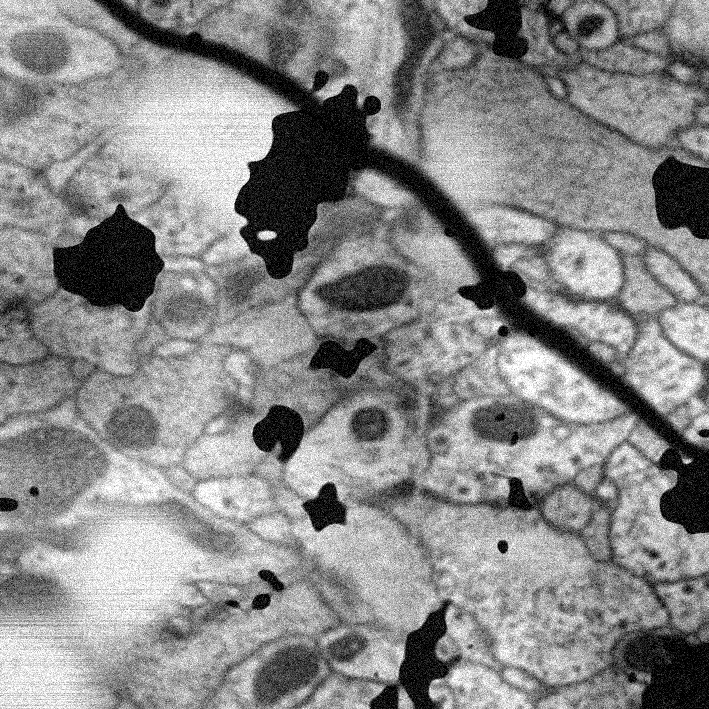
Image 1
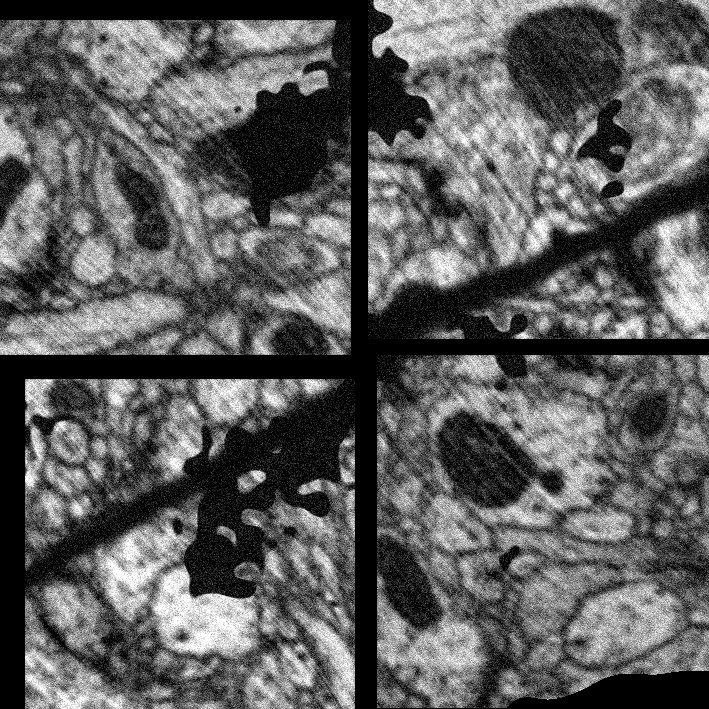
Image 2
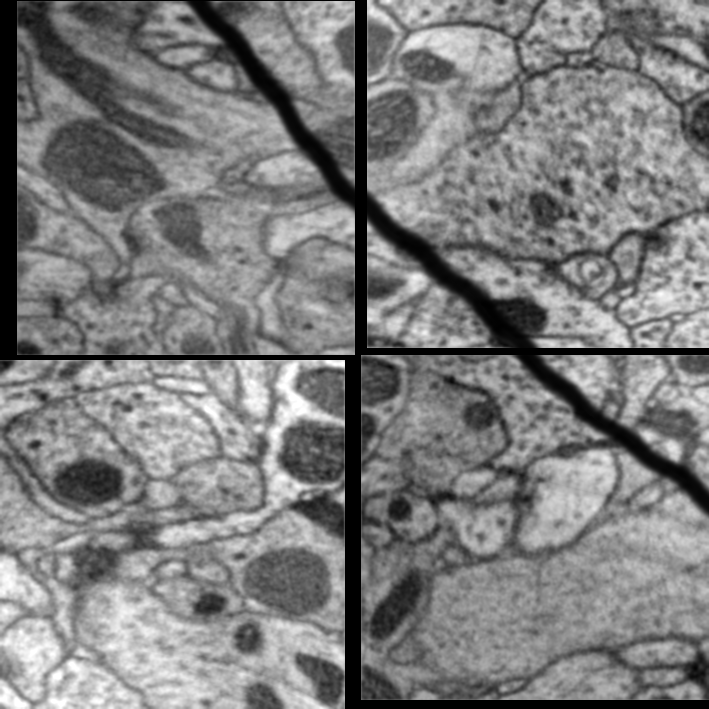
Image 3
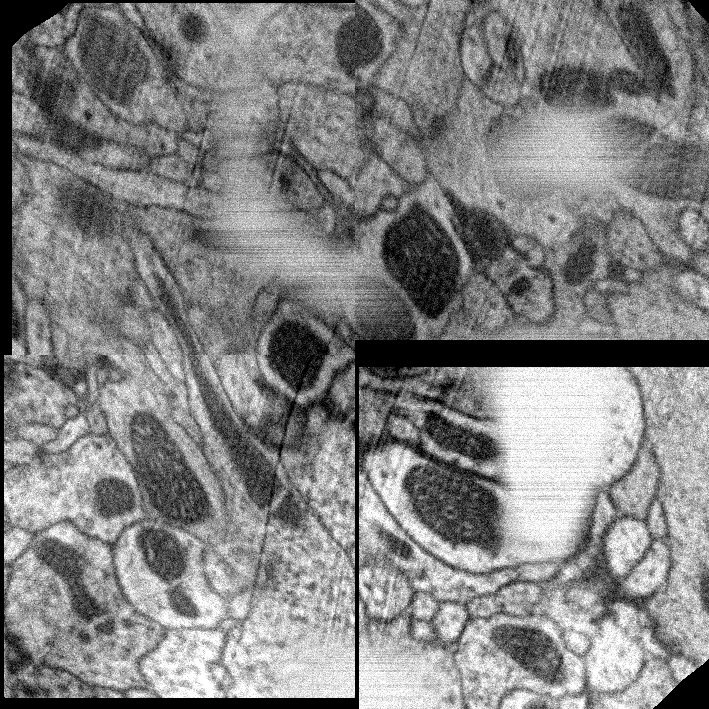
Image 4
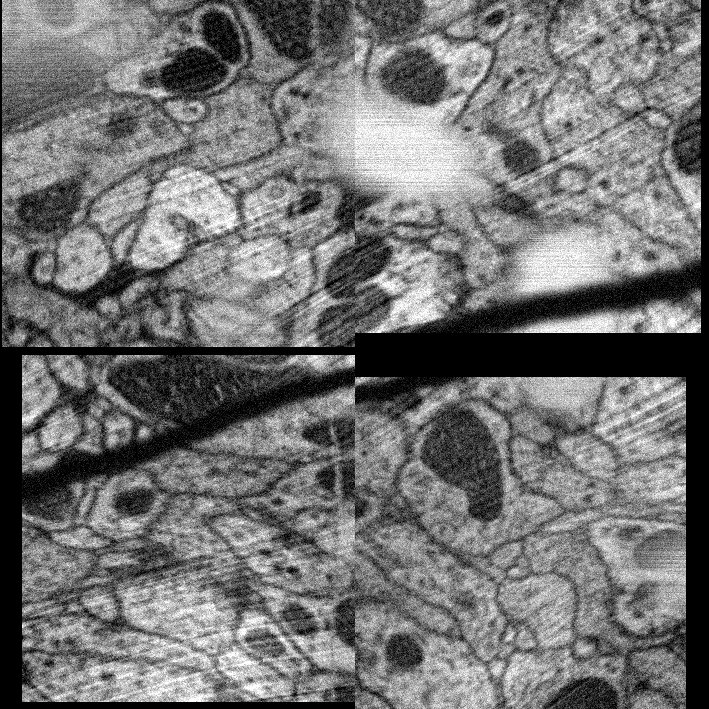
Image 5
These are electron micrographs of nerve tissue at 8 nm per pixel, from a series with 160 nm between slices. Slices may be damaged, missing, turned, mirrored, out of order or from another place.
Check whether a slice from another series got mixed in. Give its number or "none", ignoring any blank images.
2

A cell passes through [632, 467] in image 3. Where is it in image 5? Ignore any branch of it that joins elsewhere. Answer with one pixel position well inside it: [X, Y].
[124, 201]

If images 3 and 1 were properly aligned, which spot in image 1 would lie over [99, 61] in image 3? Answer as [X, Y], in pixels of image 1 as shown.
[30, 560]

